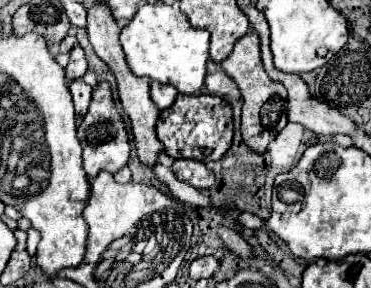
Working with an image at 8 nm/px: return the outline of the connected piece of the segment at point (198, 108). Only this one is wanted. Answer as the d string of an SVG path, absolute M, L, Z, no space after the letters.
M157 80L151 82L151 100L157 104L159 110L163 110L157 120L157 138L161 140L169 156L193 158L199 162L213 162L213 160L221 160L221 156L231 148L233 114L231 114L231 104L227 100L213 94L177 96L177 88L159 84Z

